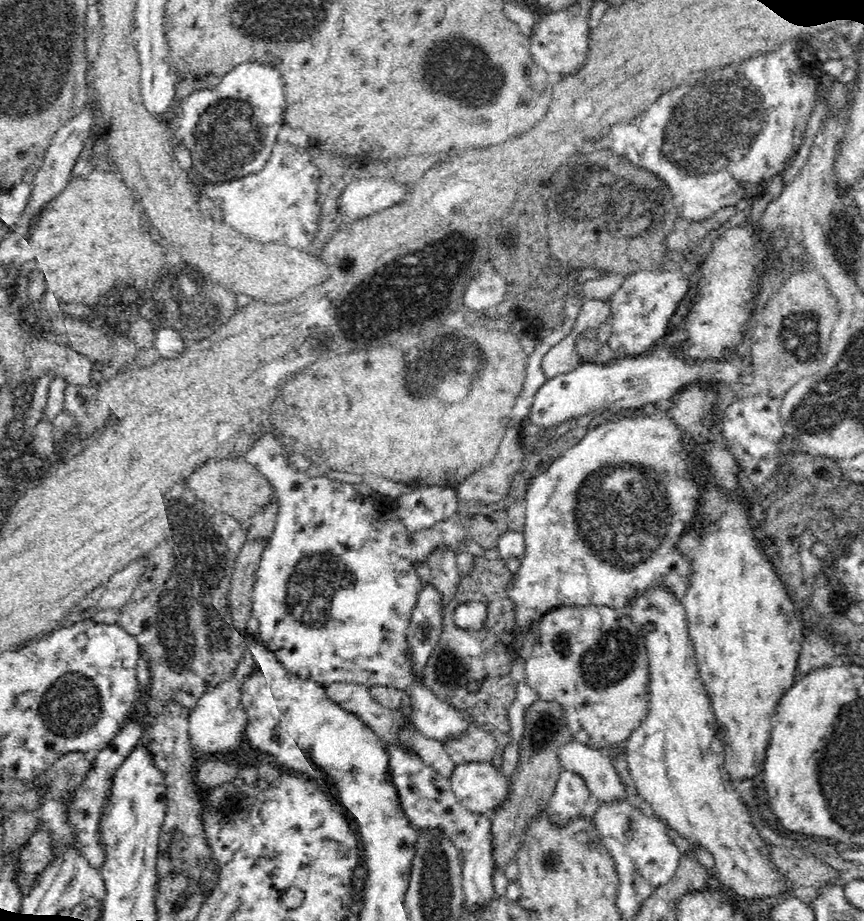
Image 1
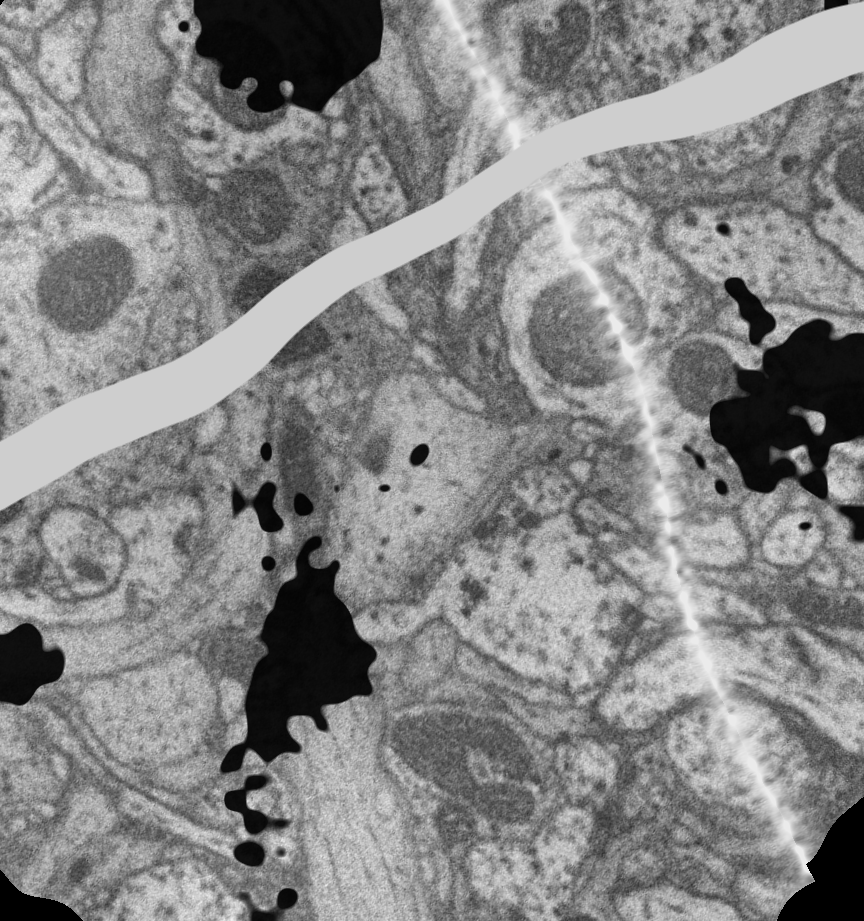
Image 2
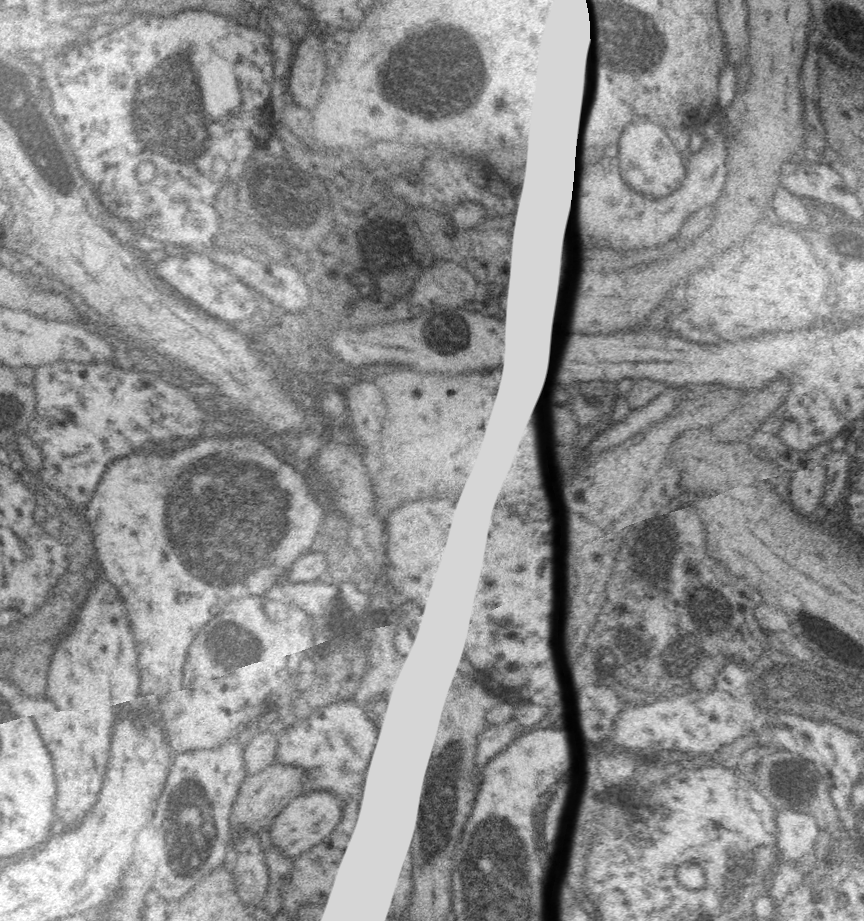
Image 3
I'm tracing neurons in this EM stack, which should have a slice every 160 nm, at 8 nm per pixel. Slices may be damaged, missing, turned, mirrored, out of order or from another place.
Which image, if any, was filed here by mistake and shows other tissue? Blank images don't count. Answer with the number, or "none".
none

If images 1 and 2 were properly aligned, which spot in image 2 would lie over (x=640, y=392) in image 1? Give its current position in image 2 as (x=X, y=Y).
(x=477, y=268)

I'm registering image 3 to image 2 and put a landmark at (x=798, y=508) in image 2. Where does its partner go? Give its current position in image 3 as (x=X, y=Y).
(x=291, y=800)

